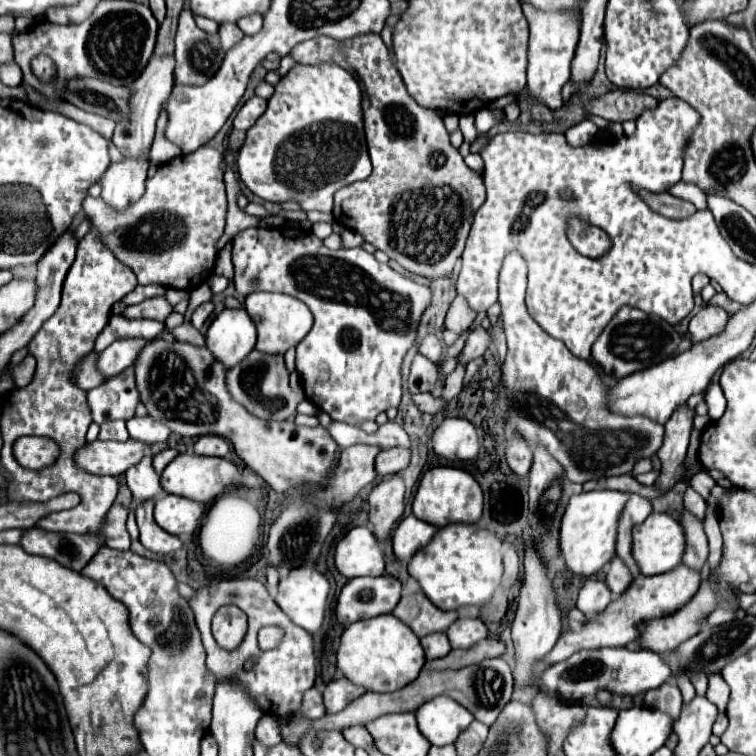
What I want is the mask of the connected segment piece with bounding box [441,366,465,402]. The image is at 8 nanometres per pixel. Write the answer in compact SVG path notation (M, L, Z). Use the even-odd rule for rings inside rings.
M457 366L445 380L445 390L443 390L443 400L449 402L463 390L463 376L465 376L465 366Z

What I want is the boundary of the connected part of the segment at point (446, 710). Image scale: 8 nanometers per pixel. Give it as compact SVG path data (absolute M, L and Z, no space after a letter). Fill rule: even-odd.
M437 696L415 710L421 734L433 746L447 746L457 740L457 736L473 722L467 708L457 704L449 696Z

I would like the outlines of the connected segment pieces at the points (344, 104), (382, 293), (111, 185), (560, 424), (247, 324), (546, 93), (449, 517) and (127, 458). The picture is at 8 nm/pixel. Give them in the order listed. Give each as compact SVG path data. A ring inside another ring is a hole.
M337 64L321 66L293 66L275 86L275 94L267 102L267 110L247 130L245 144L237 156L237 170L241 182L259 198L269 202L297 202L305 212L319 210L331 214L333 194L371 174L371 160L363 132L361 88L353 74Z
M301 226L279 228L245 228L233 238L235 290L243 296L253 290L283 292L299 298L311 310L315 324L309 334L297 344L297 372L301 376L307 398L333 420L357 426L363 420L373 420L391 406L399 406L403 396L401 362L417 338L417 324L429 306L431 288L405 278L389 264L379 262L363 248L329 250L321 238Z
M123 160L121 164L111 164L101 178L101 198L117 210L125 210L129 204L137 202L145 192L149 162L145 160Z
M509 252L503 260L499 274L499 302L507 334L507 358L503 362L503 392L497 400L497 414L503 418L511 430L519 432L531 448L543 444L557 462L565 468L565 474L571 482L599 480L603 476L621 476L633 470L633 464L639 458L651 458L663 444L663 426L643 418L643 416L617 416L607 408L607 386L603 386L597 370L573 356L561 340L551 338L527 312L525 308L525 288L527 288L527 264L519 252Z
M225 308L215 316L205 334L205 346L213 352L213 356L217 356L217 360L221 360L221 364L225 364L227 370L245 360L245 356L255 348L255 340L255 324L245 308Z
M523 4L523 14L529 22L529 66L527 66L527 94L537 100L539 104L545 104L549 110L561 108L561 88L571 76L571 60L575 54L575 46L579 42L579 22L581 14L577 12L541 12L535 10L529 4Z
M437 466L431 468L423 474L419 488L413 498L413 514L429 522L433 526L447 526L451 522L477 522L483 512L483 492L477 480L459 468L449 468L449 466Z
M139 440L125 442L85 442L75 454L75 464L89 474L105 474L117 476L123 474L129 466L135 466L149 446Z

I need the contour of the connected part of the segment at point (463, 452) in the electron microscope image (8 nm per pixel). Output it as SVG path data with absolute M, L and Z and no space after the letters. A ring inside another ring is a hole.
M445 418L431 434L431 448L447 460L471 460L479 452L479 438L465 418Z

